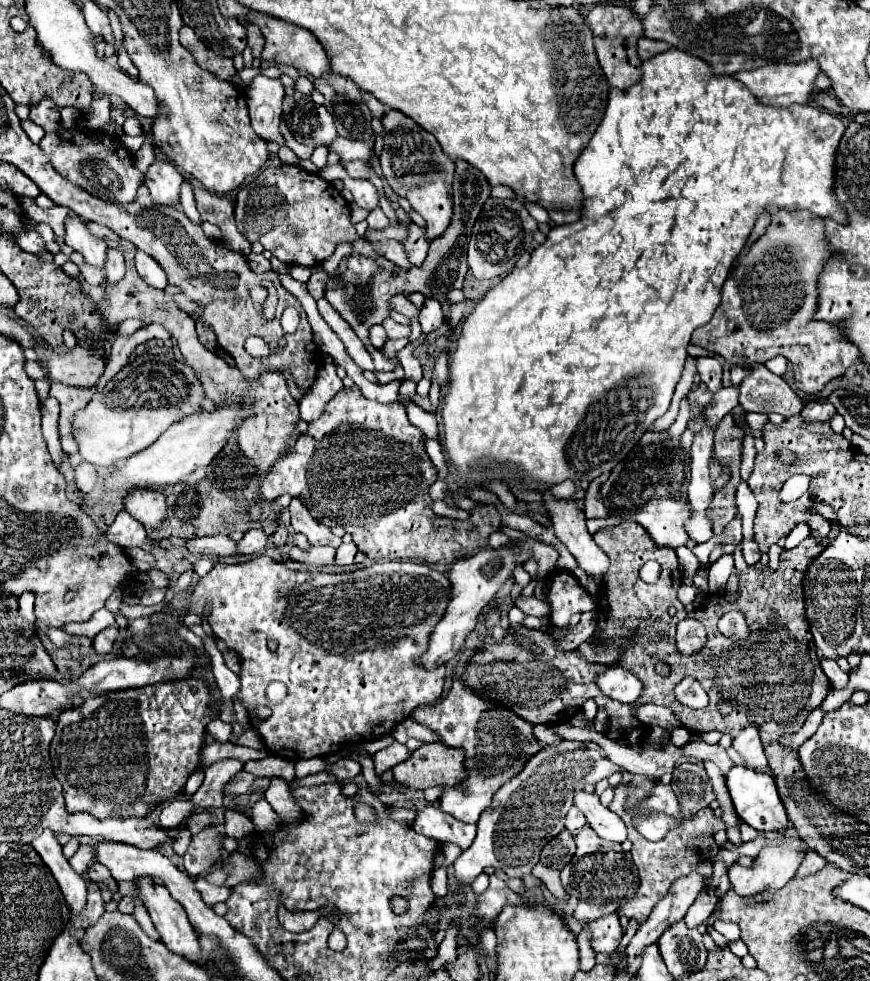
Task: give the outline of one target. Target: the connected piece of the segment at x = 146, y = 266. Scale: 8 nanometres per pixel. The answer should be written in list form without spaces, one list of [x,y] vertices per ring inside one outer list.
[[[142,250],[136,252],[136,270],[138,270],[140,278],[142,278],[146,284],[150,284],[150,286],[154,286],[154,288],[164,288],[164,286],[166,286],[164,270],[160,268],[160,264],[158,264],[152,256],[148,256],[148,254],[142,252]]]

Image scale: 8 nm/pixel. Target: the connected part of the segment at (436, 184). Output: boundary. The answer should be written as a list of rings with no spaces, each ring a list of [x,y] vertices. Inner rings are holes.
[[[390,110],[382,116],[382,126],[386,128],[386,134],[382,136],[384,148],[380,154],[382,174],[390,188],[398,196],[406,198],[426,220],[426,236],[434,240],[434,236],[440,236],[444,228],[448,228],[448,220],[452,218],[454,162],[442,152],[438,140],[406,114]]]

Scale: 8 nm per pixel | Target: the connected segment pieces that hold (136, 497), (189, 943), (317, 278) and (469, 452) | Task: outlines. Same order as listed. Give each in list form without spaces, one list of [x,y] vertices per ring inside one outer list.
[[[132,492],[124,498],[126,512],[138,520],[148,534],[166,522],[166,504],[162,492]]]
[[[138,880],[140,898],[154,922],[154,928],[160,934],[160,942],[172,952],[194,964],[200,962],[200,942],[192,926],[188,924],[186,912],[180,902],[172,900],[170,892],[164,886],[154,884],[152,880]]]
[[[324,270],[314,272],[308,280],[308,292],[312,294],[312,298],[322,298],[326,292],[326,282],[328,282],[328,274]]]
[[[676,48],[644,60],[642,78],[630,88],[610,88],[606,114],[574,164],[574,174],[584,192],[582,218],[574,224],[554,226],[546,236],[546,242],[532,252],[528,266],[512,270],[504,280],[490,288],[484,300],[480,300],[474,306],[474,312],[462,322],[458,346],[448,360],[450,386],[442,402],[442,446],[458,478],[456,492],[466,492],[474,474],[490,476],[490,470],[500,474],[500,468],[512,468],[524,484],[532,480],[540,486],[554,486],[564,480],[590,482],[602,472],[610,472],[636,446],[650,424],[668,410],[674,388],[684,370],[690,336],[698,326],[704,326],[712,318],[716,306],[720,304],[722,284],[728,278],[734,258],[744,248],[756,218],[778,210],[808,210],[820,218],[828,216],[836,222],[846,220],[844,208],[840,208],[836,204],[836,196],[832,196],[834,154],[844,128],[844,122],[836,114],[814,104],[794,104],[788,108],[760,104],[760,98],[756,98],[734,76],[716,76],[708,62]]]

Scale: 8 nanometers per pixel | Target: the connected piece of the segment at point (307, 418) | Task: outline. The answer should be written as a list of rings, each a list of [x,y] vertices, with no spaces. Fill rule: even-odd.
[[[328,356],[316,376],[316,384],[312,384],[308,396],[300,400],[300,418],[304,422],[314,422],[316,418],[320,418],[326,404],[336,396],[338,390],[342,390],[342,380],[338,378],[332,358]]]

